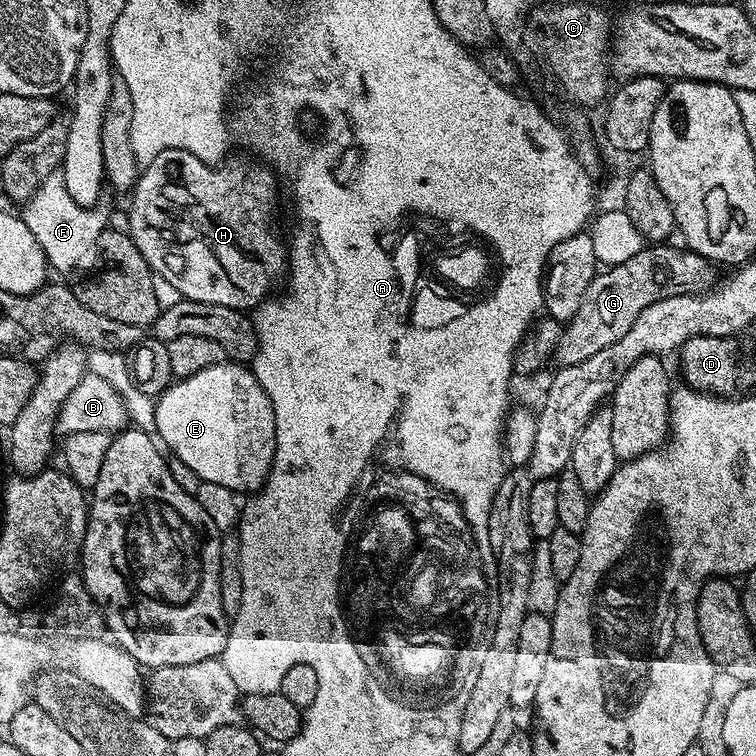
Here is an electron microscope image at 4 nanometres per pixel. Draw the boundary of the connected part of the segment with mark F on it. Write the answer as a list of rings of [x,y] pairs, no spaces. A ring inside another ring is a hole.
[[[54,174],[42,182],[42,186],[23,205],[23,220],[37,238],[45,252],[45,258],[53,269],[68,272],[88,251],[97,247],[99,238],[106,231],[104,216],[99,207],[74,202],[66,191],[63,175]]]

